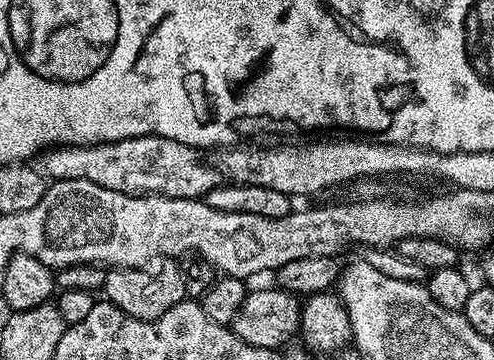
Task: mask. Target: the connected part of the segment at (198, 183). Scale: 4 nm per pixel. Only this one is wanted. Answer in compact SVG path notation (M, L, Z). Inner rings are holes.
M136 136L119 142L106 144L88 144L74 148L62 146L48 149L36 157L35 167L50 181L82 180L95 182L95 186L103 186L107 190L148 194L151 196L166 196L167 198L183 198L184 200L199 200L211 190L215 190L223 182L223 177L212 163L201 161L202 153L183 142L175 142L175 138L162 136Z

